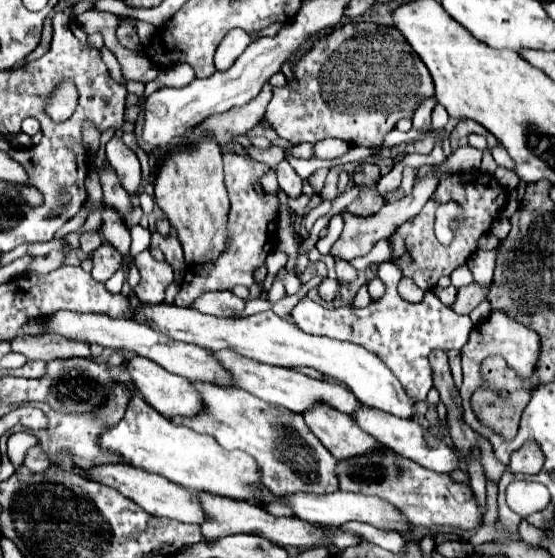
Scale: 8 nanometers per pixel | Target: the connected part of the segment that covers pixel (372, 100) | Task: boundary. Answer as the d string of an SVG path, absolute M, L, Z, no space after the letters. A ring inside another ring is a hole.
M357 21L355 27L345 25L341 31L325 35L309 53L301 57L297 65L293 65L293 73L299 81L299 87L275 87L273 99L265 111L265 119L271 123L277 135L293 145L337 137L353 147L381 147L385 135L393 131L399 119L411 119L415 107L419 107L423 99L431 99L435 95L433 79L425 63L403 39L403 35L395 27L363 21Z

